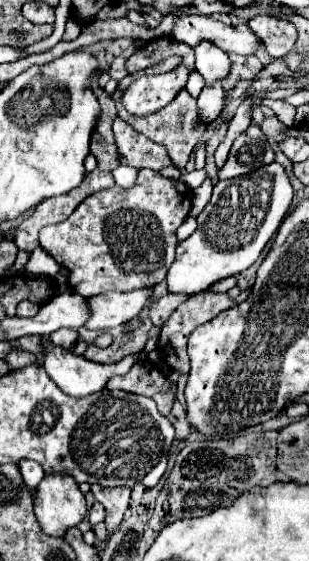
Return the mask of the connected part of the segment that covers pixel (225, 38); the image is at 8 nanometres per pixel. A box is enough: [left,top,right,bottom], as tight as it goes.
[171,16,259,54]

